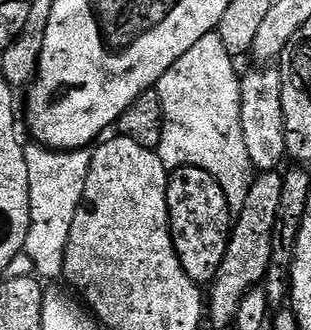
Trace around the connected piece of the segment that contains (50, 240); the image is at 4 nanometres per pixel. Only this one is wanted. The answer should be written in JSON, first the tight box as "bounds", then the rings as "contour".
{"bounds":[23,145,92,278],"contour":[[[25,145],[27,183],[31,199],[31,223],[23,252],[31,259],[38,278],[60,278],[65,271],[67,239],[71,239],[71,223],[81,206],[87,175],[91,171],[92,152],[84,149],[47,149],[44,145]]]}

